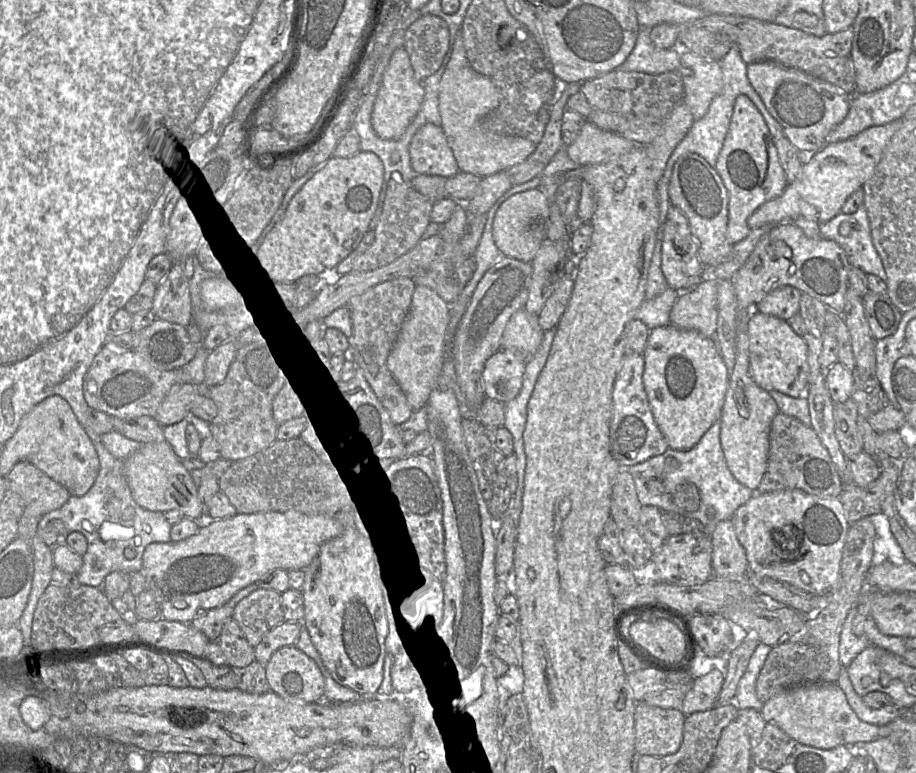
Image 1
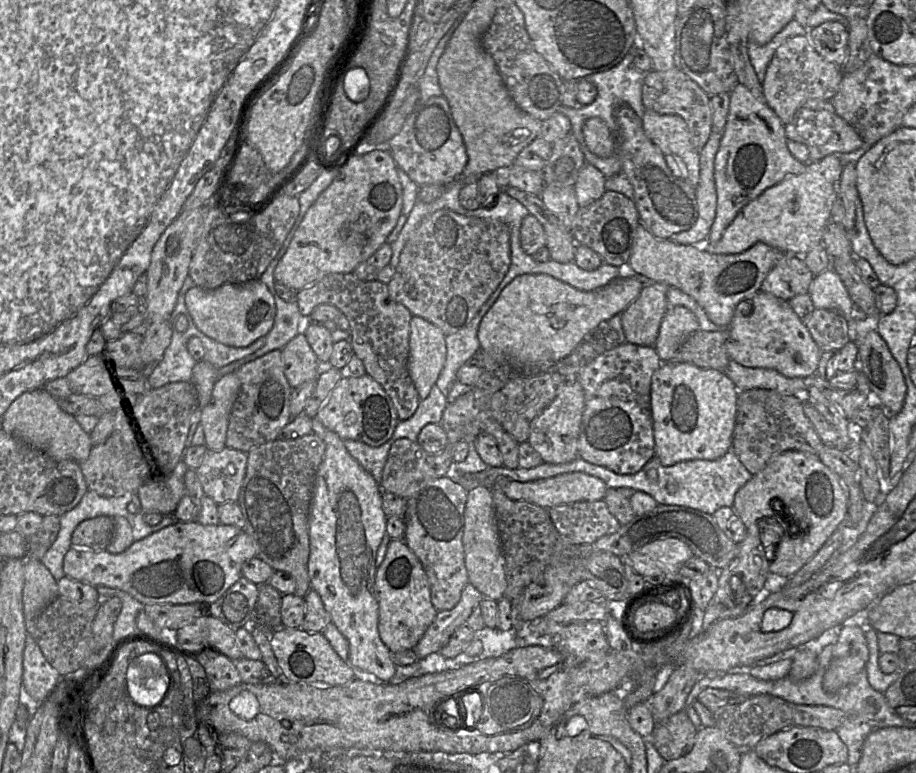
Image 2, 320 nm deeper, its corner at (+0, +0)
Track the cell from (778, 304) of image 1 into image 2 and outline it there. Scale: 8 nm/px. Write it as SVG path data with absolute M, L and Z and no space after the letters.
M786 254L769 271L762 282L760 290L788 301L796 295L808 293L814 276L801 255Z

